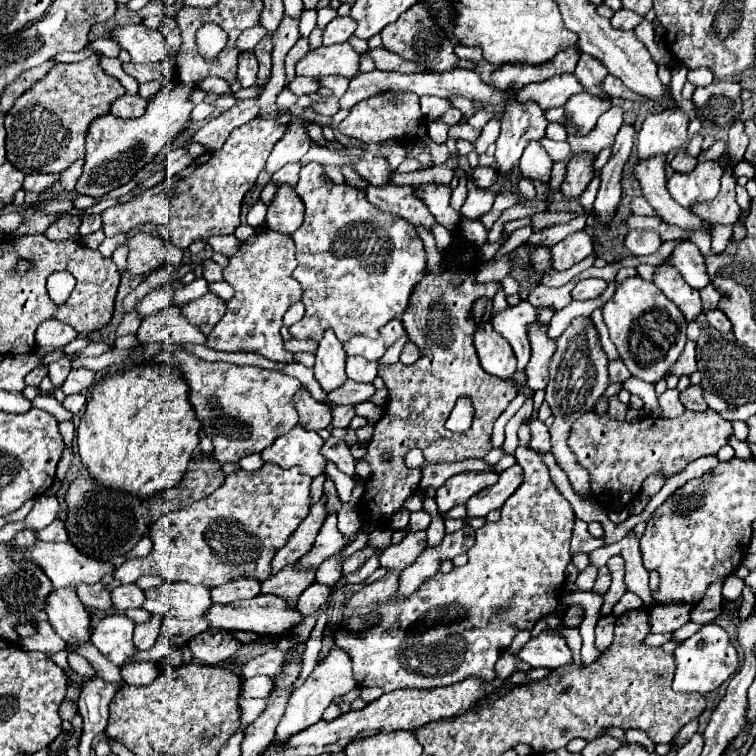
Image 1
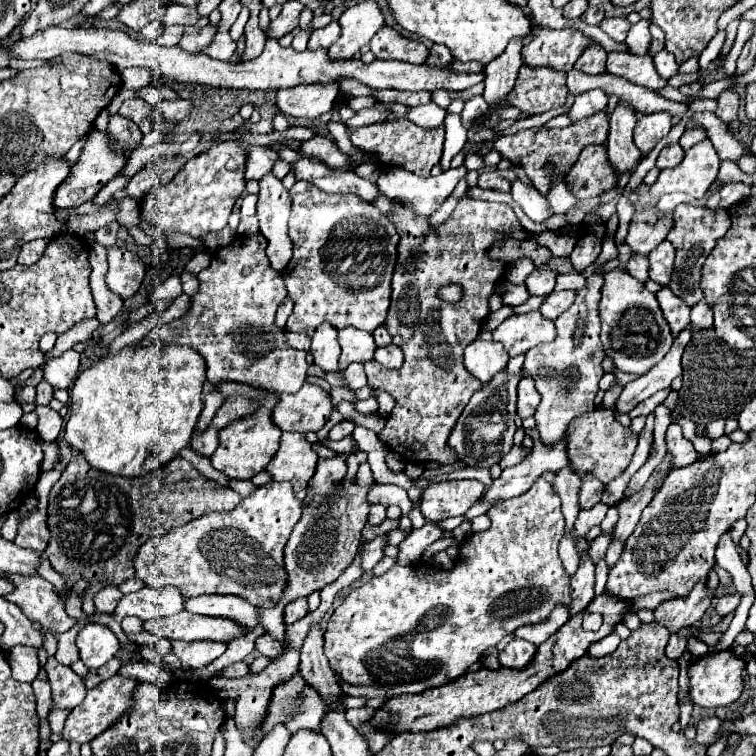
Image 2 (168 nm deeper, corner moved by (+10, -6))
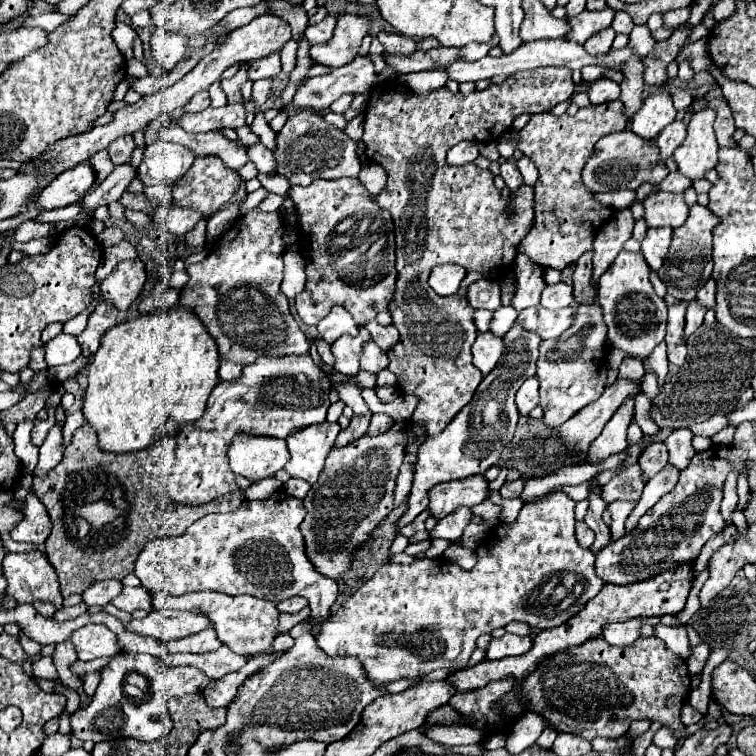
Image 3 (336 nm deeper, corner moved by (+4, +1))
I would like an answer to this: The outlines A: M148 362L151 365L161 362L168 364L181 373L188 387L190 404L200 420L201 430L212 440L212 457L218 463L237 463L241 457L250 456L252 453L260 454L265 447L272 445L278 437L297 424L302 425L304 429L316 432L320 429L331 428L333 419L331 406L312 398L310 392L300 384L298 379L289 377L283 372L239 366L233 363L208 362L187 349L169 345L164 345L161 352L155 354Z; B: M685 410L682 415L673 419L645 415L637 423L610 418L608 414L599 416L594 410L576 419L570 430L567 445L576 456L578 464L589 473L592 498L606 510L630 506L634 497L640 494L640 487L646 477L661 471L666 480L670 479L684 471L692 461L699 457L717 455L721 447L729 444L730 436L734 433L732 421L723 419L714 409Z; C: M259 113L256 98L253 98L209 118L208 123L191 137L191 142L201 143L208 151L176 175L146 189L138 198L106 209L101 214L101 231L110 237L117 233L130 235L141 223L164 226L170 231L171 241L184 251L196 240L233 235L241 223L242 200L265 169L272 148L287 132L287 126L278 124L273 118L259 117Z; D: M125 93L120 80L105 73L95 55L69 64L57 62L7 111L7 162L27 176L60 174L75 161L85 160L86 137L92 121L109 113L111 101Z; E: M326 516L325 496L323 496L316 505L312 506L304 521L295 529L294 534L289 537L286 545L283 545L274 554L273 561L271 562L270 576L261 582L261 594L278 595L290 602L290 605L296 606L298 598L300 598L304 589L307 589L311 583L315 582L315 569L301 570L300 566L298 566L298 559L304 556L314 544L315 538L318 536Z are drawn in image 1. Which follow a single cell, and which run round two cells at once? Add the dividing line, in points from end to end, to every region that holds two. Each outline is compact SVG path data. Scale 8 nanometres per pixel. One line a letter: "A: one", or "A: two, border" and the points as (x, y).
A: two, border (302, 387), (291, 397), (299, 423)
B: one
C: two, border (257, 116), (239, 125), (219, 148), (208, 150)
D: one
E: two, border (297, 563), (287, 564), (269, 577)

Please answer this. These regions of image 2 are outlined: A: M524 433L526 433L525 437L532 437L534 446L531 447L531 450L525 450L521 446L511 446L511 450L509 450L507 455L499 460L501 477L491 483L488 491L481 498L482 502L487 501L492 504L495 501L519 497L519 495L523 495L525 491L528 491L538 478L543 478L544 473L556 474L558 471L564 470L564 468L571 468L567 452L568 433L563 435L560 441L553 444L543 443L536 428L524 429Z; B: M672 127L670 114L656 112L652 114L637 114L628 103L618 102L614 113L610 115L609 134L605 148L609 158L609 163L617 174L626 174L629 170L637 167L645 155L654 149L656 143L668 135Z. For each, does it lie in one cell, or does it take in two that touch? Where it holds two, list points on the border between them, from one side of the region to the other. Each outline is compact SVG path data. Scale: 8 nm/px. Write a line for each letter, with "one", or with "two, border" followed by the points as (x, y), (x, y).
A: two, border (530, 450), (519, 462), (501, 470)
B: two, border (640, 115), (633, 127), (632, 140), (643, 156)

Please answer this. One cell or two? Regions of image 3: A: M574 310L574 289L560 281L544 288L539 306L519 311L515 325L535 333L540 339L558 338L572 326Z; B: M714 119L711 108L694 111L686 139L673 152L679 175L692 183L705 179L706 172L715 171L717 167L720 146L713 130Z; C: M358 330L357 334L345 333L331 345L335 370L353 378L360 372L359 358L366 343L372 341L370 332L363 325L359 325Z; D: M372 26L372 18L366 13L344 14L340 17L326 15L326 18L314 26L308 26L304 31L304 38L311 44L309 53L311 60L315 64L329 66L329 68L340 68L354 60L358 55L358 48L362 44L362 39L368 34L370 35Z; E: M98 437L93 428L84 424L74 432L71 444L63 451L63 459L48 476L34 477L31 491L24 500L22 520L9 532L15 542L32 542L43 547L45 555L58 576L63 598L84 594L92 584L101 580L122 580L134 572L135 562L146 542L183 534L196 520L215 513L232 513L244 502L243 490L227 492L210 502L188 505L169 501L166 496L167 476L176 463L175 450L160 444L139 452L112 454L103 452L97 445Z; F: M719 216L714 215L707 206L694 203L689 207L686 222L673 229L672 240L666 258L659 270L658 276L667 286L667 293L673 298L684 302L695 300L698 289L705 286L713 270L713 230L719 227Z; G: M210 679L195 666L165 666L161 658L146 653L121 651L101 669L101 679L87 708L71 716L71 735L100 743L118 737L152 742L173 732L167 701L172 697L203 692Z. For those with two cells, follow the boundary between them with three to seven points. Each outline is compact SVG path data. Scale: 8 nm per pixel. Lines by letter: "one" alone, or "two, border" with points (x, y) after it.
A: two, border (574, 304), (557, 310), (550, 310), (540, 305)
B: one
C: one
D: two, border (337, 17), (329, 40), (311, 46)
E: two, border (30, 491), (42, 501), (51, 522), (51, 531), (42, 546)
F: one
G: one

